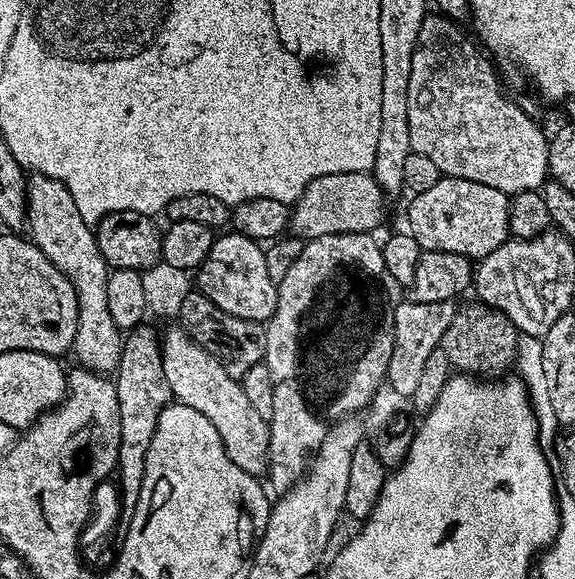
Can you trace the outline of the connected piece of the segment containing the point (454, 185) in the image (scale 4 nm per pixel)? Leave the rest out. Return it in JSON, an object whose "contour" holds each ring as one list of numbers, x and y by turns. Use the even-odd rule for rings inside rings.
{"contour":[[440,175,439,180,429,186,429,190,421,190,410,197,407,204,406,231,419,243,422,251,443,251,445,255,467,256,472,262,484,260,497,246,501,246,511,236,509,230,508,193,493,190,493,186,485,186,481,182,469,182,465,178]]}

